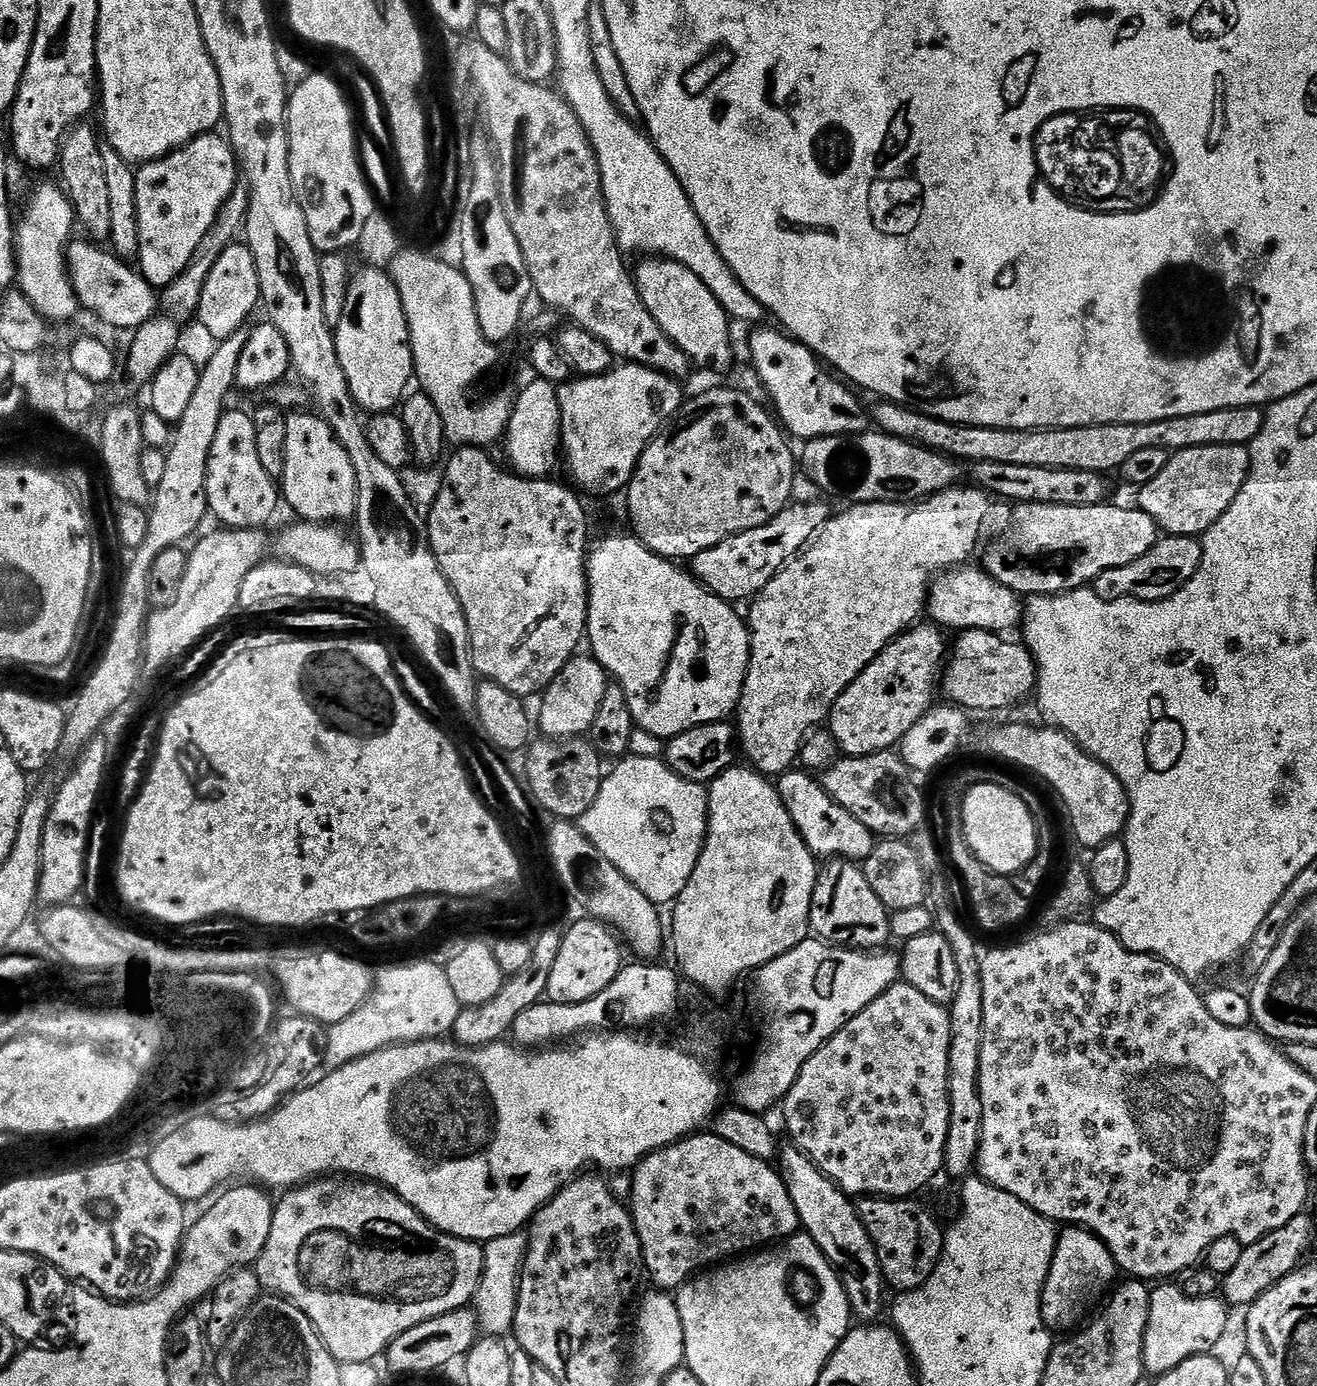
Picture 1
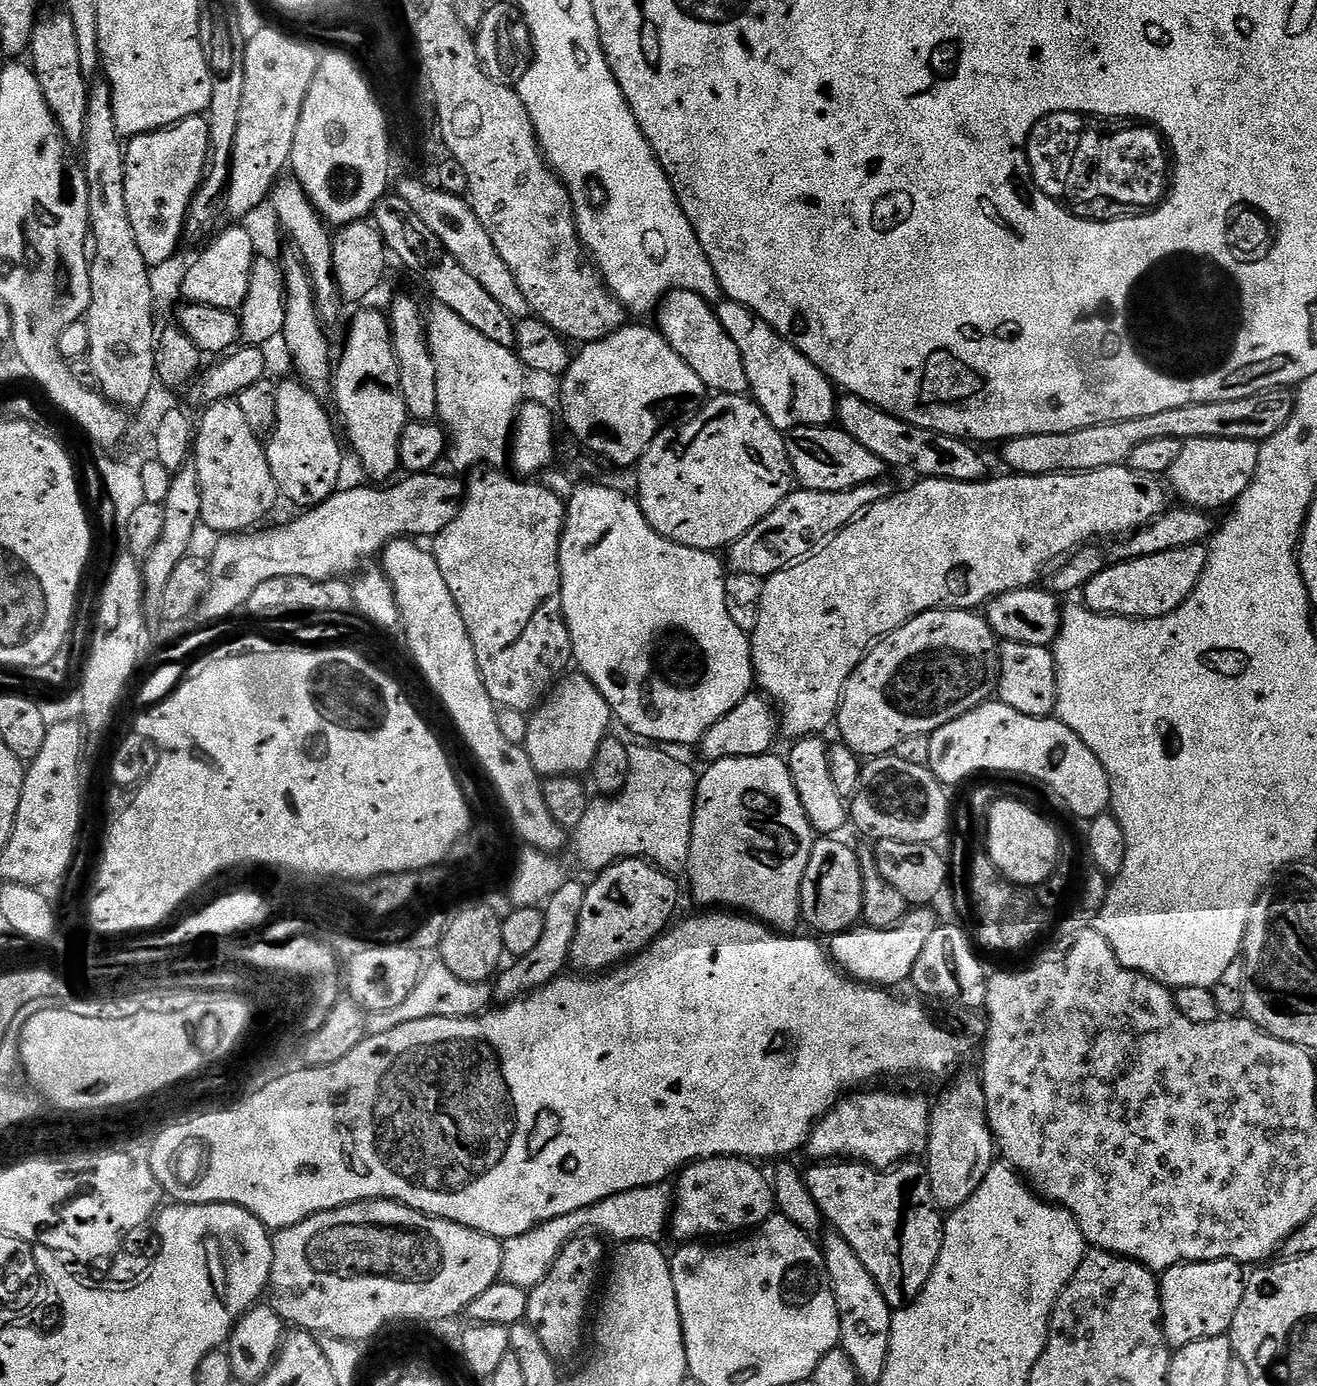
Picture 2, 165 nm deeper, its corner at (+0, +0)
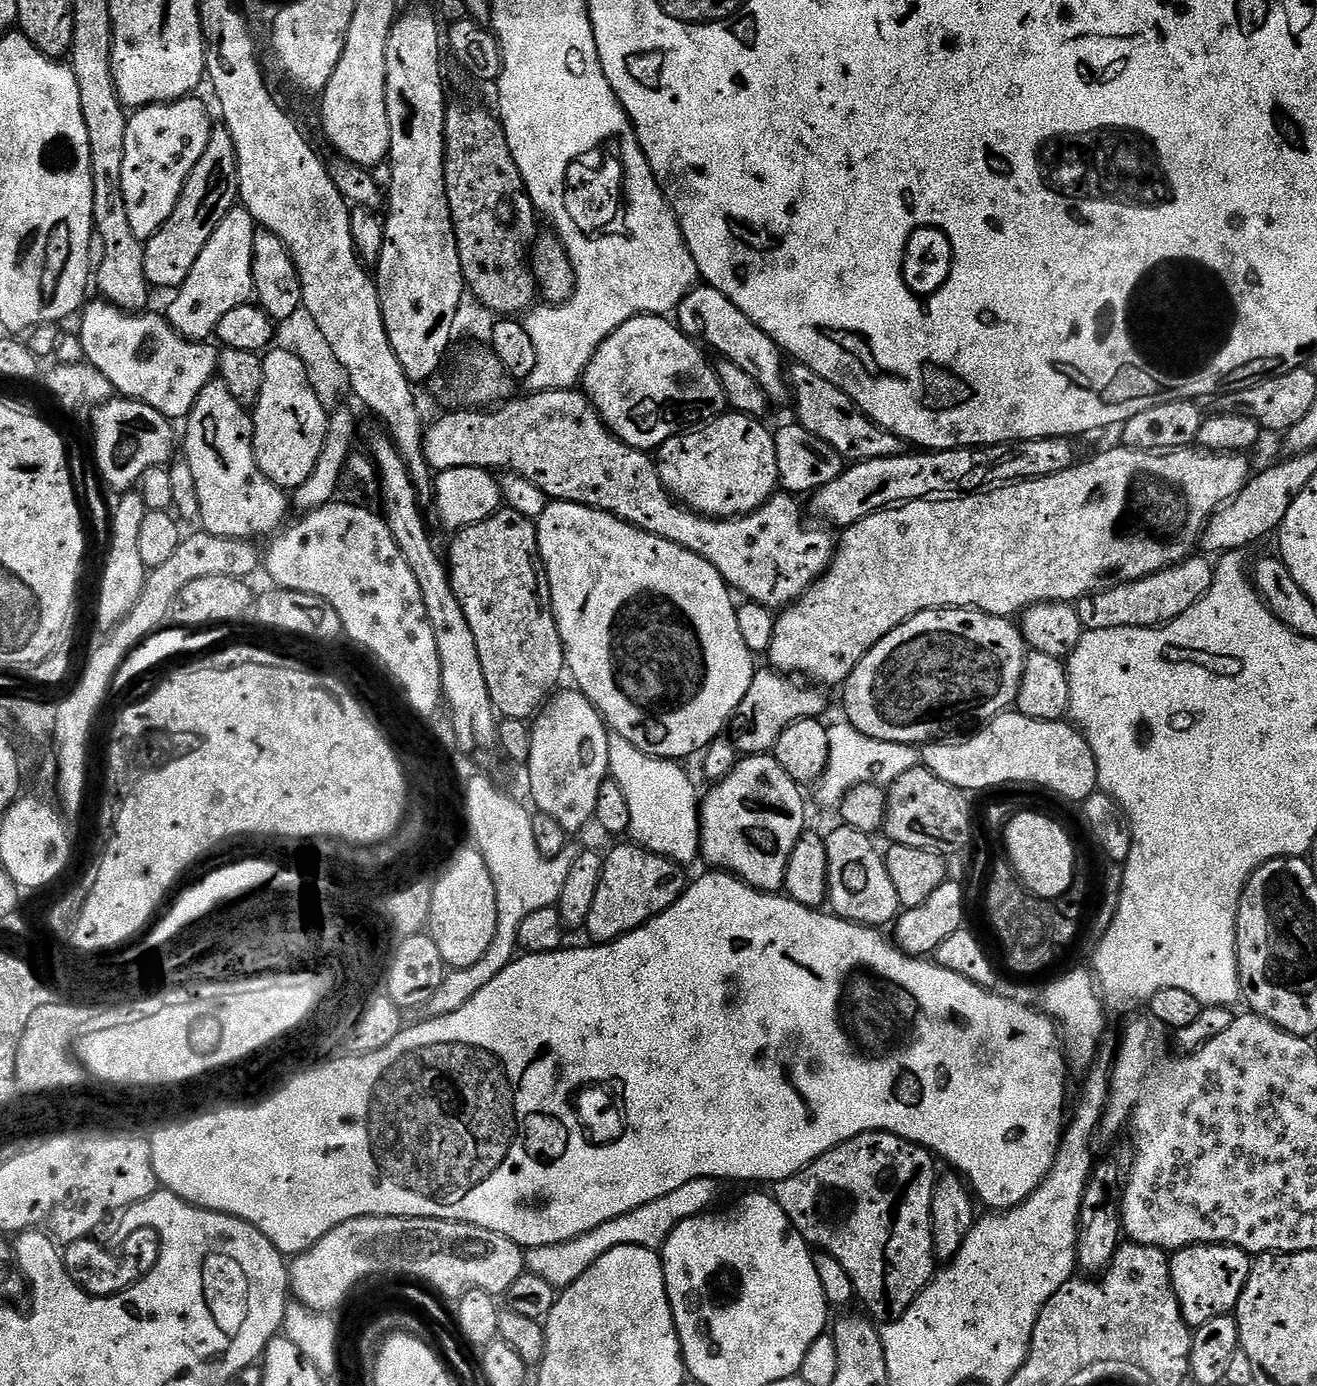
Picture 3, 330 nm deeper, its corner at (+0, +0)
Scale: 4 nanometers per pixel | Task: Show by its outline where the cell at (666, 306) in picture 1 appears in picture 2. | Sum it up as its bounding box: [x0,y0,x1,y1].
[654,290,749,396]

